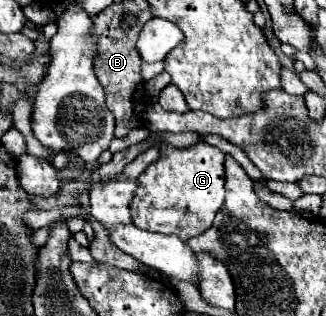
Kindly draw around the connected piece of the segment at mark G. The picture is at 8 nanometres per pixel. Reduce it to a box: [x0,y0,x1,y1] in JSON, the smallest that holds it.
[130,143,224,241]

